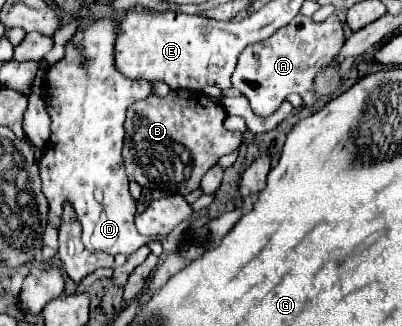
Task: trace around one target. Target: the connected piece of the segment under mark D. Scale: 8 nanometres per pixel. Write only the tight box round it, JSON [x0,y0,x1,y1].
[39,18,162,256]

